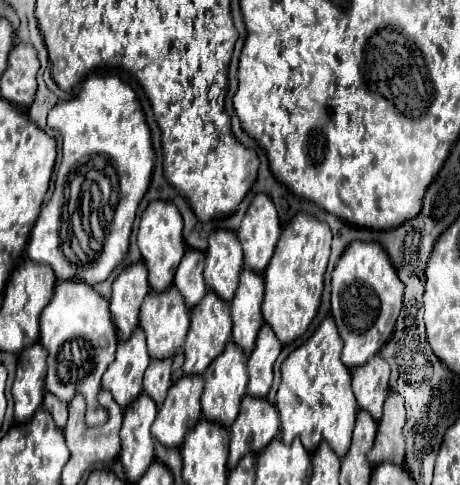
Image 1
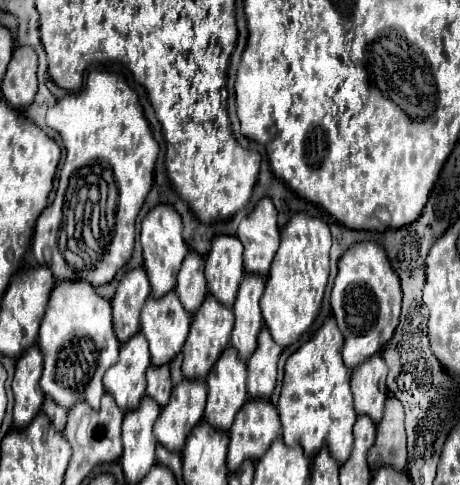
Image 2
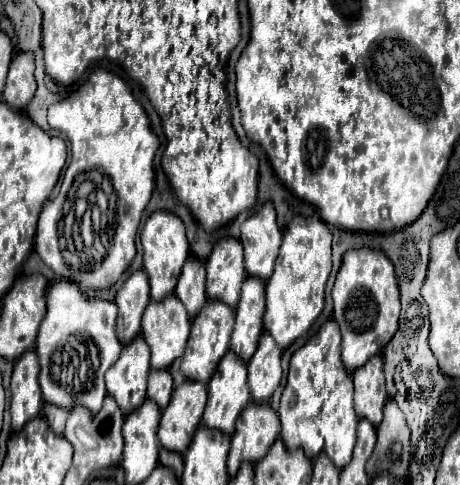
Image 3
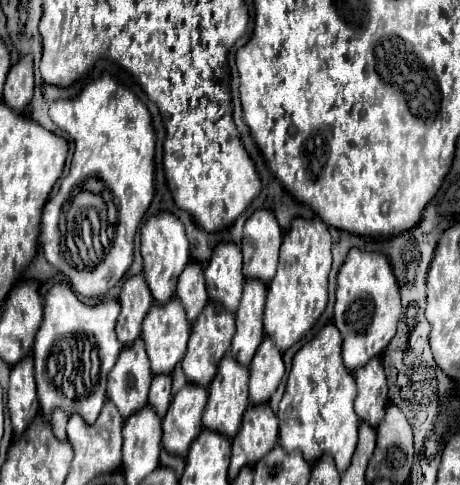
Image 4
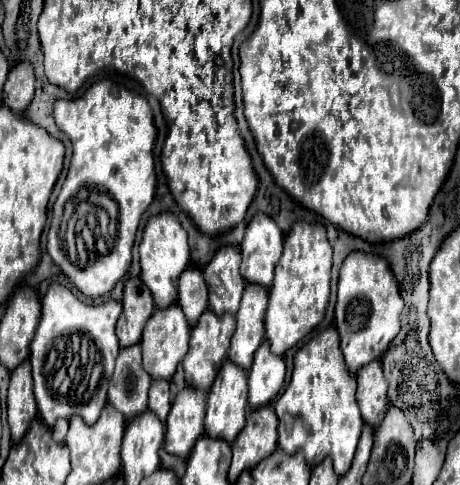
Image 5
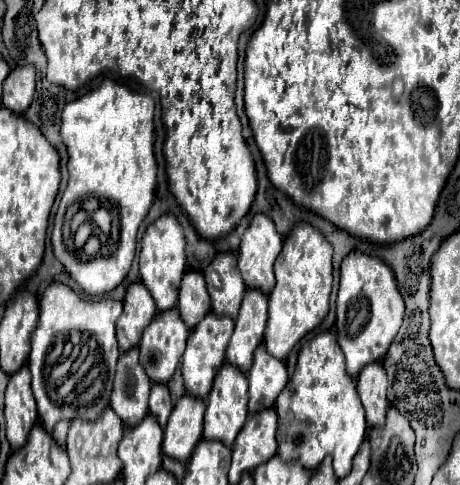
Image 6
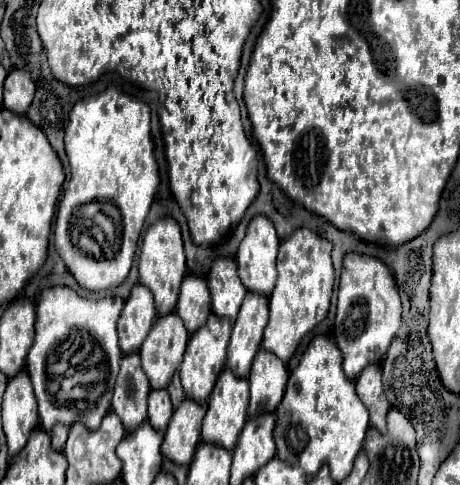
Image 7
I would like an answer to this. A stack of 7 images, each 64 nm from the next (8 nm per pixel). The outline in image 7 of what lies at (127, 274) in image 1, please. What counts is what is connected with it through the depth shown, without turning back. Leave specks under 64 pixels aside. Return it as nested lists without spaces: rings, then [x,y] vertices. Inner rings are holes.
[[[136,284],[124,304],[124,310],[118,320],[118,338],[124,354],[136,352],[144,342],[156,316],[154,296],[142,284]]]

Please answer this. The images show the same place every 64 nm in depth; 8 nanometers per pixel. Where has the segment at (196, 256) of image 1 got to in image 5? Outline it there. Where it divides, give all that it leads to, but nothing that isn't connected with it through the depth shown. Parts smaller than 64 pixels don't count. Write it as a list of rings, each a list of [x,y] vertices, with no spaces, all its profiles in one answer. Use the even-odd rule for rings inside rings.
[[[190,266],[180,274],[178,304],[184,310],[184,316],[190,326],[194,326],[200,314],[208,308],[208,288],[202,278],[202,272],[196,266]]]

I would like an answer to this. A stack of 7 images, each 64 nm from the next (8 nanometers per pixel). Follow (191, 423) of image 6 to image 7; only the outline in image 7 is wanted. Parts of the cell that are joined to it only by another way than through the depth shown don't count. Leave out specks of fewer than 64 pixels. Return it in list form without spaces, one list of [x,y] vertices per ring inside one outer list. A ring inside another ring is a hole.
[[[186,398],[176,410],[164,432],[162,454],[176,462],[188,466],[196,446],[200,442],[200,424],[204,418],[204,404]]]

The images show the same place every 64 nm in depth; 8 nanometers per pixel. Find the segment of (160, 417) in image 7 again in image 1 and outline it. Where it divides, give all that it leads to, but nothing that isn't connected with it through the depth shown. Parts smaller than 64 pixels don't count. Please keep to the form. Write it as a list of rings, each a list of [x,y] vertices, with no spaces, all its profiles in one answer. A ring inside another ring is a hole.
[[[154,358],[152,364],[148,366],[148,372],[144,372],[144,392],[152,396],[156,404],[162,404],[166,398],[166,392],[172,384],[170,380],[170,366],[172,358]]]

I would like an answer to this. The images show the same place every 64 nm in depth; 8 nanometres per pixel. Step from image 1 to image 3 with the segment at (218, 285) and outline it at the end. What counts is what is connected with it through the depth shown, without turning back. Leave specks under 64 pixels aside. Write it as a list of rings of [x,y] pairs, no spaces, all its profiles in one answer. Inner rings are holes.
[[[222,238],[214,244],[212,254],[206,260],[206,294],[220,300],[230,308],[236,308],[240,298],[240,286],[246,278],[242,244],[236,238]]]

